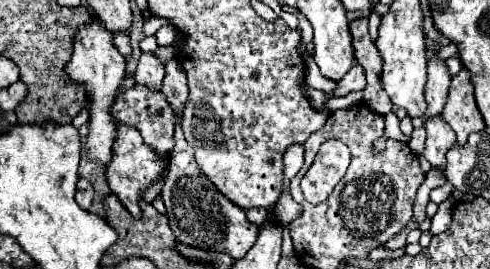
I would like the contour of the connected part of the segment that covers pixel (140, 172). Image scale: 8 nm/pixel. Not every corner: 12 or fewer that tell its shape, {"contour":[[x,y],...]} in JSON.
{"contour":[[118,124],[106,176],[128,212],[164,180],[168,158],[156,156],[136,128]]}

